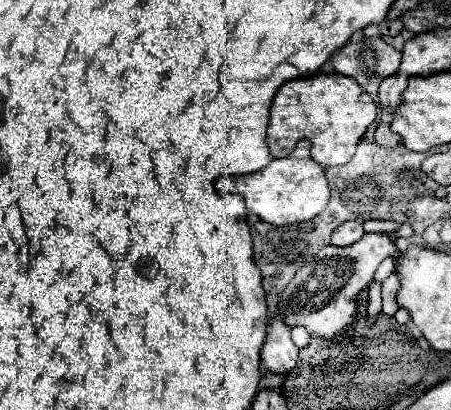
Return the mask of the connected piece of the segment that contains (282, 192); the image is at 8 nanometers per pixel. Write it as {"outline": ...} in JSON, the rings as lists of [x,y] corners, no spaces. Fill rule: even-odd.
{"outline":[[[299,141],[295,151],[289,157],[273,159],[265,169],[249,173],[249,175],[229,175],[221,177],[215,187],[221,193],[239,193],[245,197],[247,209],[253,211],[259,219],[283,227],[297,225],[313,219],[321,211],[325,211],[329,201],[329,183],[321,165],[317,165],[309,155],[309,141]]]}

